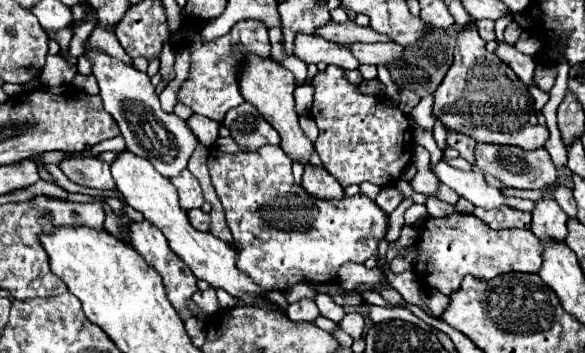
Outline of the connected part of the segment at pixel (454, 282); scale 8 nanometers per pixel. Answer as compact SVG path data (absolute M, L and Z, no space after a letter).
M451 213L447 217L425 221L417 241L417 265L413 267L421 287L435 289L443 295L451 295L461 287L465 275L473 275L479 281L489 281L503 273L539 273L543 265L543 245L527 229L489 229L483 221L465 213Z

